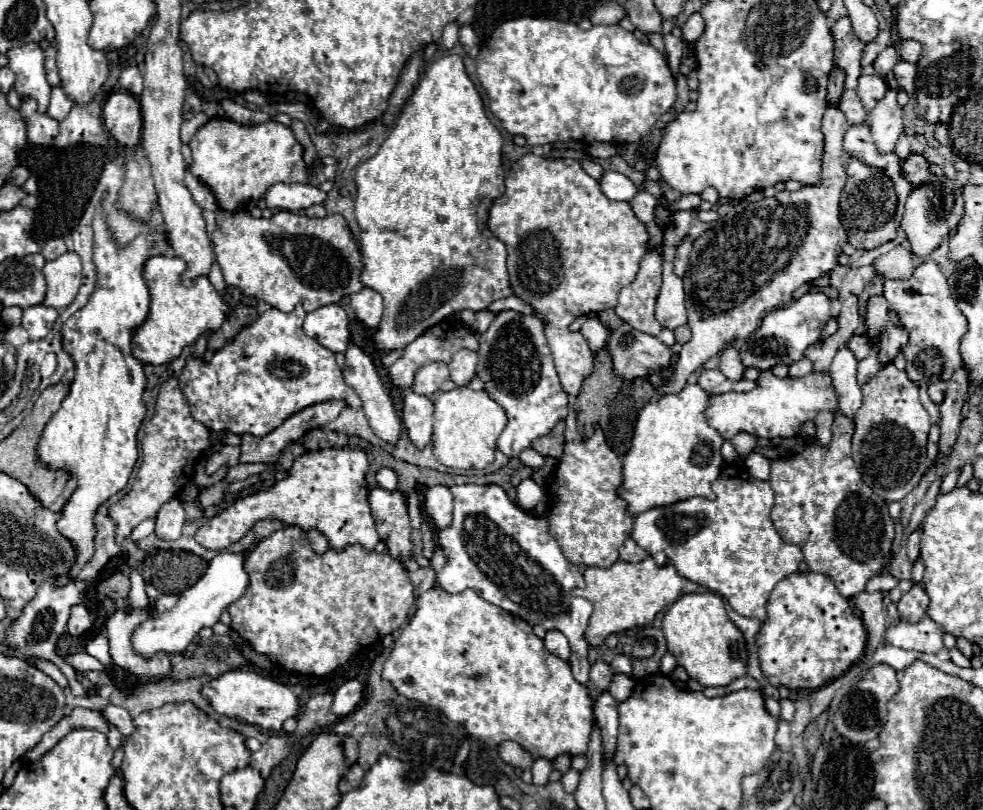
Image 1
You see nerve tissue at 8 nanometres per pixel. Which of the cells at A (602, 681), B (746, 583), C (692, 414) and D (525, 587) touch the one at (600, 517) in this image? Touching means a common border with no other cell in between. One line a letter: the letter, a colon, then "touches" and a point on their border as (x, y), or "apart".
A: apart
B: touches (632, 526)
C: touches (619, 489)
D: touches (560, 546)

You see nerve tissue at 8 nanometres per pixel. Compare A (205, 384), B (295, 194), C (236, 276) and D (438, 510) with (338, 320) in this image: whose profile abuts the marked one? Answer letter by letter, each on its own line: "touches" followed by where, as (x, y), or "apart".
A: touches (314, 338)
B: apart
C: touches (323, 306)
D: apart

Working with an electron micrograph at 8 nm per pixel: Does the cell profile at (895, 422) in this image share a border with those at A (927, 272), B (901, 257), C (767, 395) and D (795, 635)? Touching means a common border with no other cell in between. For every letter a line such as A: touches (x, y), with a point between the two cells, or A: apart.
A: touches (907, 377)
B: apart
C: apart
D: apart

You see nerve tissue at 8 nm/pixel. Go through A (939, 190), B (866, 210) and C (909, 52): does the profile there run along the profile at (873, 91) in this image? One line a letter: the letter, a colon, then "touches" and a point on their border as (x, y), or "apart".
A: apart
B: apart
C: apart

